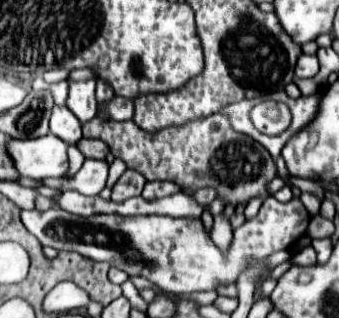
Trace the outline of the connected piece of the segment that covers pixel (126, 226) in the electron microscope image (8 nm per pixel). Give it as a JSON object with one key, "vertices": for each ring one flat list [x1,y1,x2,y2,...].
{"vertices":[[266,197,264,205,260,207,258,215,248,219,242,227,234,231,234,239,226,253,222,253,212,237,210,231,206,231,202,219,196,217,162,217,162,215,138,215,138,217,122,217,122,215,90,215,80,217,66,213,62,209,50,209,50,211,22,211,22,223,24,227,46,247,54,247,58,251,76,251,92,261,106,261,112,267,126,271,128,275,144,277,152,285,160,287,166,293,196,293,196,291,212,291,226,285,236,285,238,277,248,269,248,259,266,259,276,251,286,251,298,242,298,239,306,235,310,213,302,205,300,199,292,199,288,203,280,203,274,197]]}

